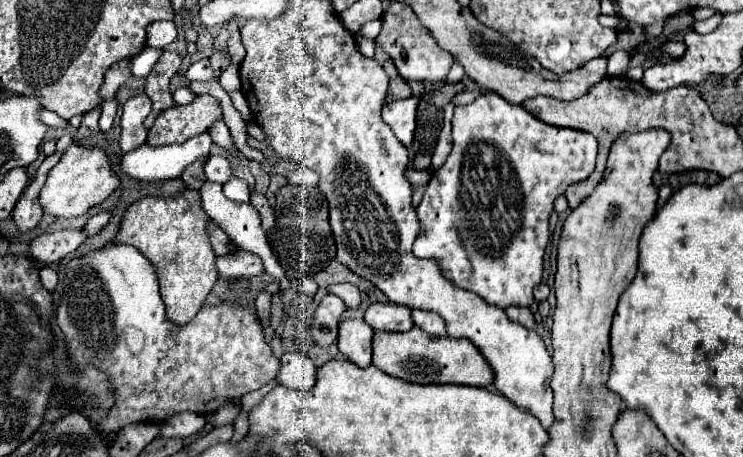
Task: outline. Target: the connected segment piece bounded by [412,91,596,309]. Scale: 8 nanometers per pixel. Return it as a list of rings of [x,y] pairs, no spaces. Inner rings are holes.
[[[492,91],[470,105],[456,107],[452,135],[452,153],[446,163],[432,173],[416,209],[422,233],[416,237],[412,253],[420,259],[434,259],[450,283],[478,293],[490,305],[500,309],[508,305],[528,307],[534,301],[532,289],[542,279],[542,257],[550,239],[548,217],[554,199],[594,171],[596,139],[590,133],[548,125],[524,107],[512,105]],[[462,175],[470,179],[470,189],[462,189]]]

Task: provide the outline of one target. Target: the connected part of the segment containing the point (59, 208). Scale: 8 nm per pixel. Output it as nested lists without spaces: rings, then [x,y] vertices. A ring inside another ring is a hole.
[[[74,139],[64,151],[58,165],[48,173],[48,179],[40,191],[40,203],[44,213],[54,217],[78,217],[84,215],[90,207],[102,203],[120,187],[120,179],[112,169],[112,163],[106,151],[98,145],[84,147]]]

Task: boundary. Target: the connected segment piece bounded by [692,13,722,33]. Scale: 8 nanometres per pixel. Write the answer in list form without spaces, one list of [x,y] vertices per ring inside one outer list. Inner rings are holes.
[[[716,13],[716,15],[712,15],[710,19],[706,19],[706,21],[694,21],[694,25],[692,25],[692,29],[696,31],[696,33],[710,33],[710,31],[714,31],[718,25],[720,25],[720,13]]]

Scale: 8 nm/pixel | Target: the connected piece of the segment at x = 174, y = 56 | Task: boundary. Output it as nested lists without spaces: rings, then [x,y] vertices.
[[[162,51],[160,59],[156,61],[156,83],[166,83],[170,77],[174,77],[180,69],[182,57],[174,51]]]

